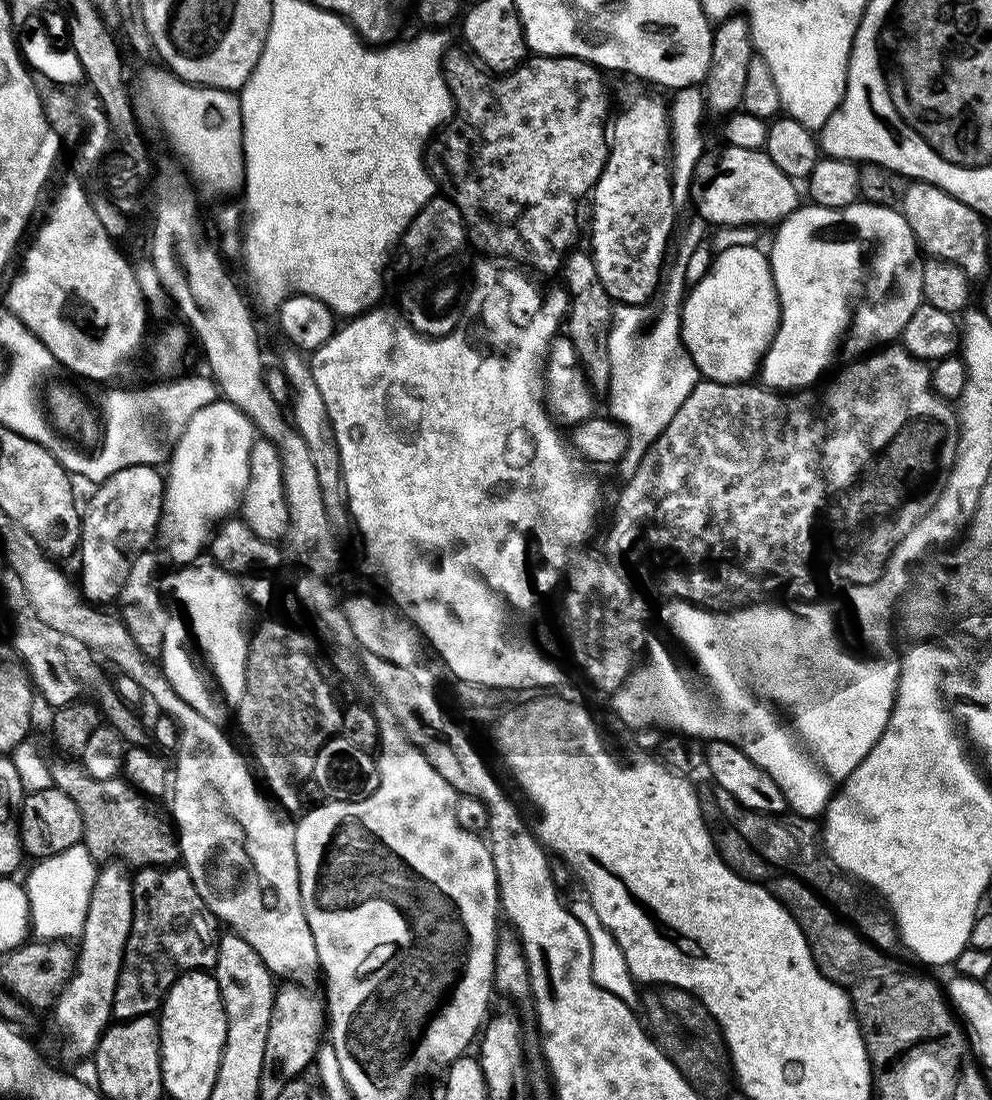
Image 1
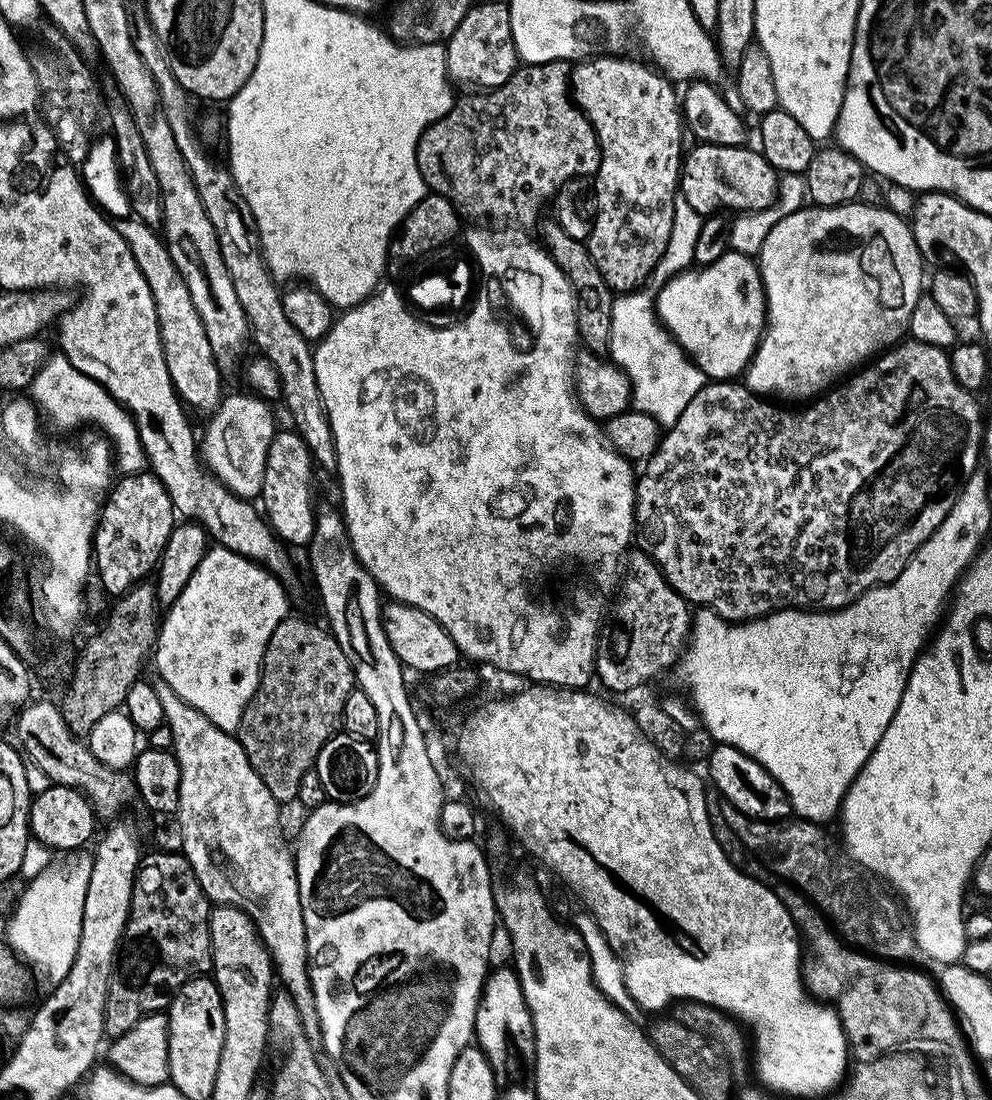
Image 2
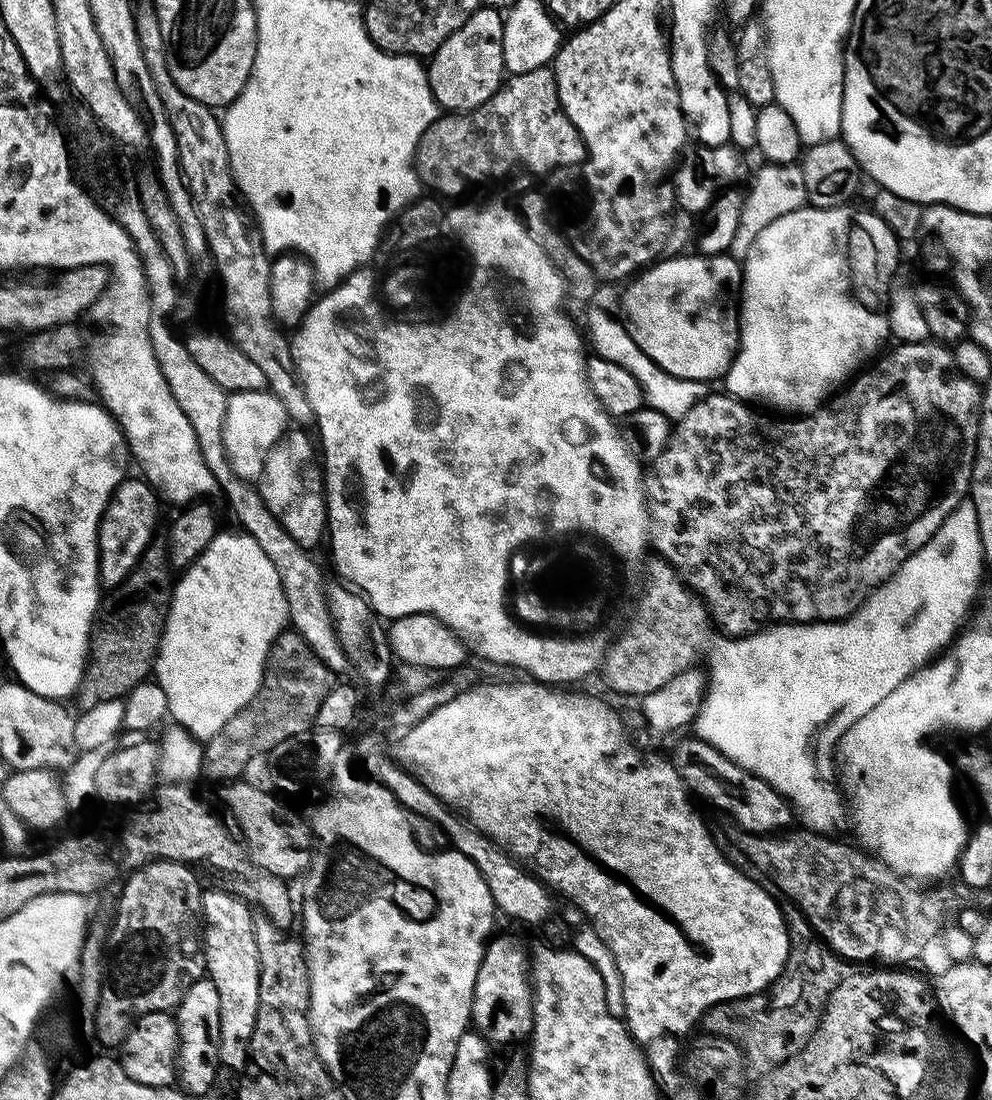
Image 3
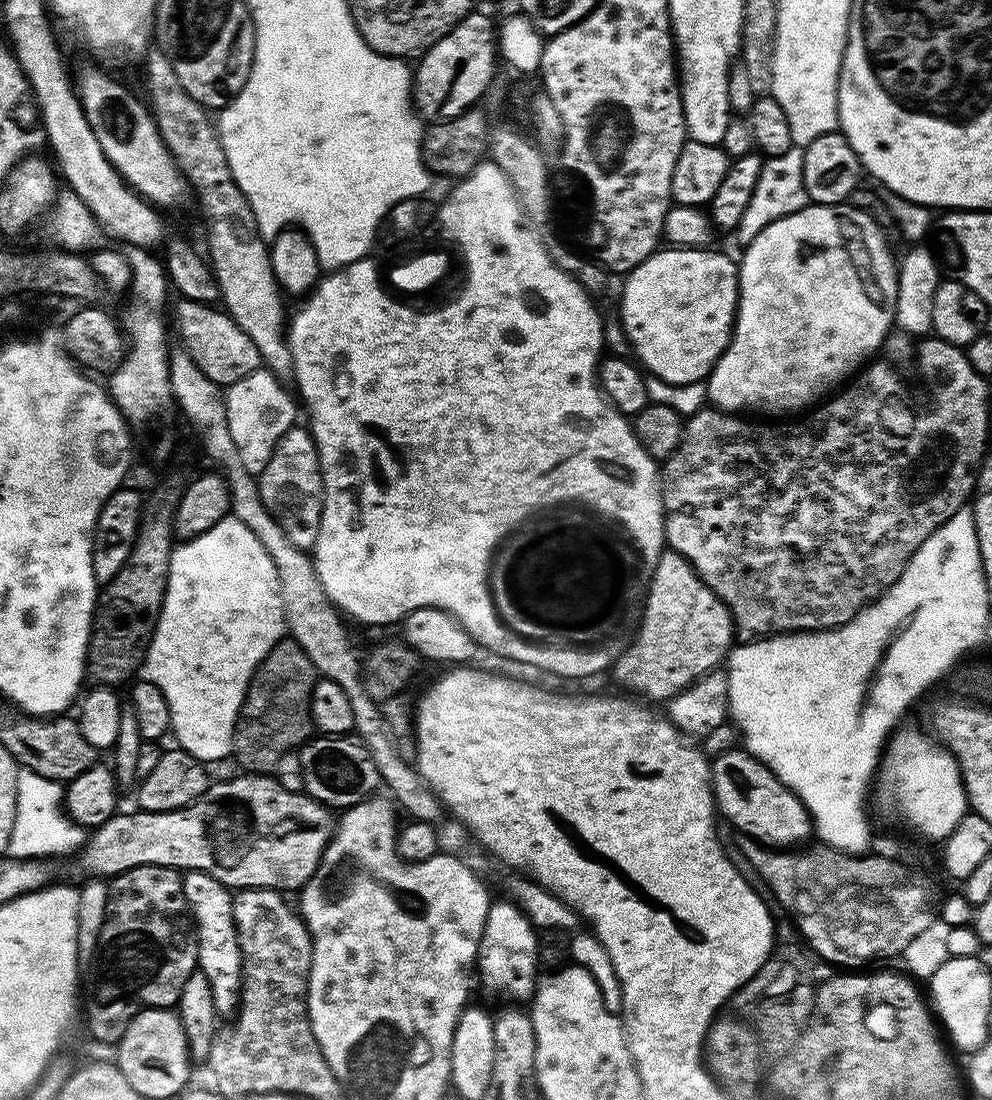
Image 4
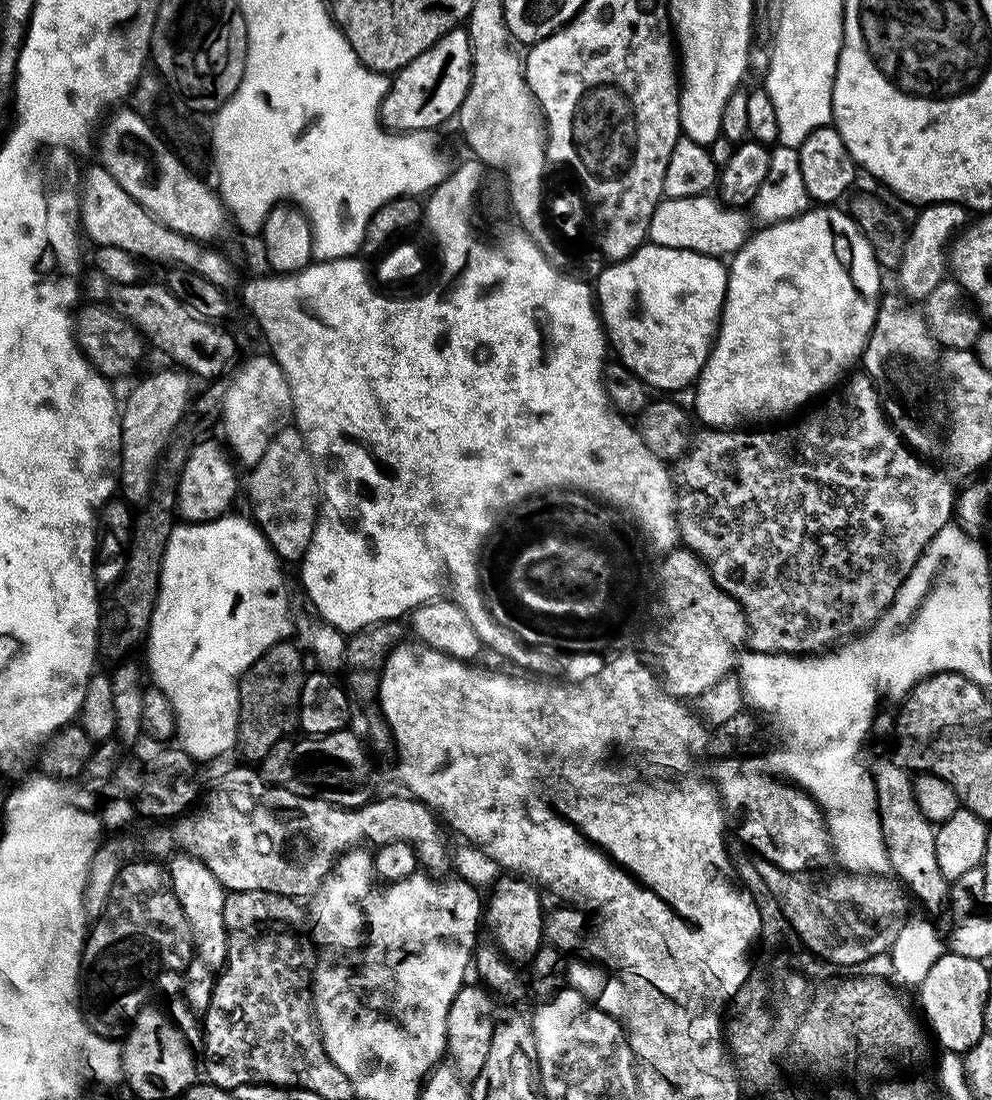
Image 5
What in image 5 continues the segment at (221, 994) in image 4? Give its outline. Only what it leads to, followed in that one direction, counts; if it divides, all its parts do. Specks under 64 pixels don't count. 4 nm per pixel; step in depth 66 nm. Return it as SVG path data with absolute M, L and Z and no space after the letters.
M176 854L167 861L166 867L174 886L174 894L182 906L182 914L186 914L186 922L190 922L195 955L205 960L214 970L219 969L228 957L228 935L224 921L225 888L197 857Z

